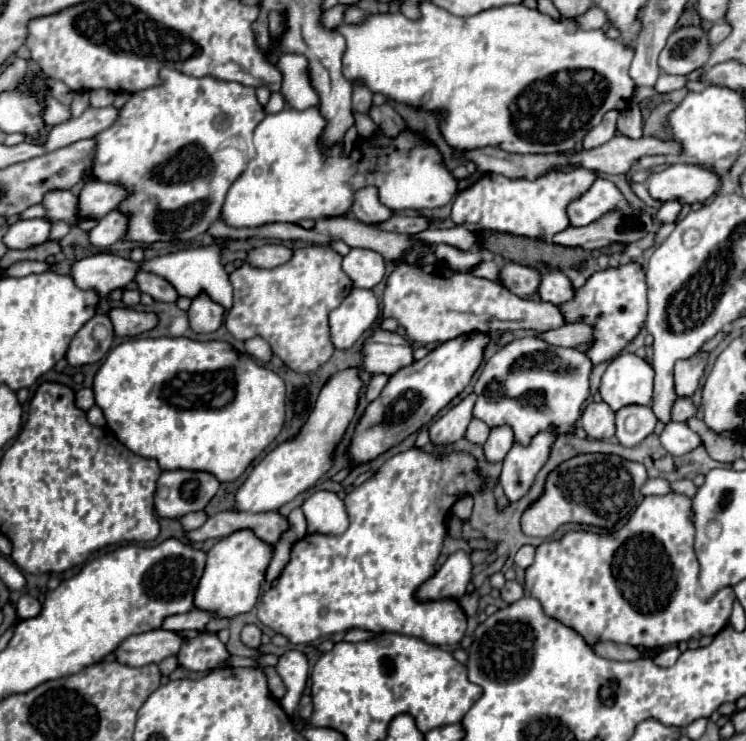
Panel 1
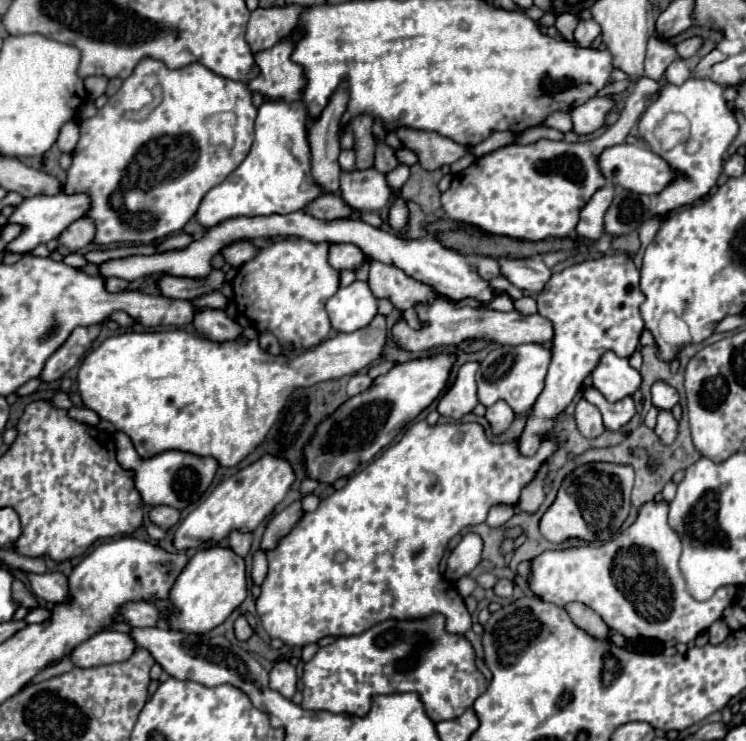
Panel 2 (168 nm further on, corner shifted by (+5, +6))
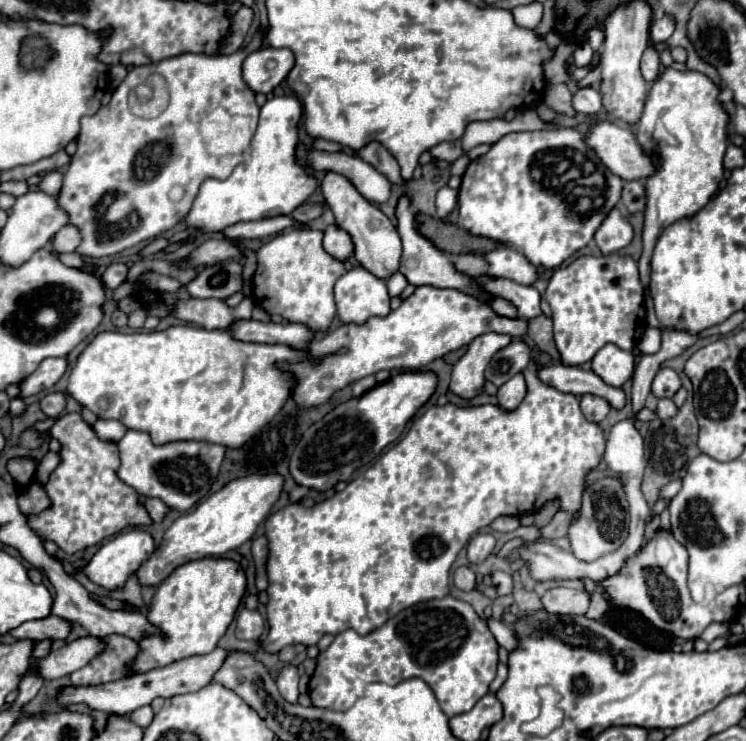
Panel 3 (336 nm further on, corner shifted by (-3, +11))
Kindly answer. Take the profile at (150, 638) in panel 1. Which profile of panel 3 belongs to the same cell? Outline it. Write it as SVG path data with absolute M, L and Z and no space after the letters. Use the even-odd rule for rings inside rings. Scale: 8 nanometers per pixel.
M93 636L79 638L71 644L65 644L59 650L49 652L45 658L31 658L27 674L37 672L43 680L69 676L71 672L83 668L103 648L105 648L105 644L99 638L93 638Z

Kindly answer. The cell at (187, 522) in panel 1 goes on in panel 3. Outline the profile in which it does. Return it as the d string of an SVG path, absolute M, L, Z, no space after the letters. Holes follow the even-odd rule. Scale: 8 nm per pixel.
M147 498L143 506L145 506L145 510L149 512L149 516L151 516L153 522L161 522L163 516L169 512L169 508L167 508L159 498Z

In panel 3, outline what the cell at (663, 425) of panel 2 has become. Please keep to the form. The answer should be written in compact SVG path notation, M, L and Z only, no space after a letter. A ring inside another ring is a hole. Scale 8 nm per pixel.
M659 398L657 416L659 416L659 418L673 418L675 414L677 414L677 406L673 404L673 400L669 400L669 398Z

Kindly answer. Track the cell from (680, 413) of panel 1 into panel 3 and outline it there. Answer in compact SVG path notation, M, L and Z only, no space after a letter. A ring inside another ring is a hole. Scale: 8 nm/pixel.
M659 368L657 376L653 378L651 392L657 398L671 398L679 388L681 388L681 380L679 380L677 372L671 368Z

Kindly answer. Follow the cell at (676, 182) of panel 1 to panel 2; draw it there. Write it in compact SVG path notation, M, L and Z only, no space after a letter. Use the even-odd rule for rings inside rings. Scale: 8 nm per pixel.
M629 143L605 149L599 155L599 167L611 183L645 195L655 195L659 193L659 189L663 189L663 185L667 185L667 181L671 181L671 177L681 177L681 173L671 173L671 165L667 165L667 161L663 161L663 157L659 157L657 153L651 153L651 149Z

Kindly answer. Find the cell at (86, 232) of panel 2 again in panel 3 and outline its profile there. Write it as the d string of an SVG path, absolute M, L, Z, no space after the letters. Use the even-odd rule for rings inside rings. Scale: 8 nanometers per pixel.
M71 224L63 226L55 236L53 236L53 242L51 242L51 250L55 254L65 254L65 252L73 252L77 246L79 246L79 230Z

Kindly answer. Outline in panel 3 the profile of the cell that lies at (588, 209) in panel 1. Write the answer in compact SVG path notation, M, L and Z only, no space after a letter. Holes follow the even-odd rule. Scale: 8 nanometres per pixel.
M615 208L603 220L599 230L595 232L595 242L603 254L613 254L625 248L633 240L633 228L625 216Z

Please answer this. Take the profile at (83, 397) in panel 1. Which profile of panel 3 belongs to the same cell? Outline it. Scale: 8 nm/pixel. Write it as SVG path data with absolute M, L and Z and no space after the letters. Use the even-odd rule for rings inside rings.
M47 394L45 398L41 398L39 408L43 410L43 414L47 418L55 418L65 408L65 396L63 394Z

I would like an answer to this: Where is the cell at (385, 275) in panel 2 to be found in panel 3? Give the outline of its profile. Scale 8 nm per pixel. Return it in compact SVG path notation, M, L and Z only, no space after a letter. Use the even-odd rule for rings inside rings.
M327 172L321 184L321 192L327 206L335 214L337 226L341 226L353 238L353 256L357 258L357 262L363 268L367 268L371 274L387 280L399 268L399 260L401 260L401 238L397 234L397 228L377 206L365 200L357 192L357 188L341 174Z

